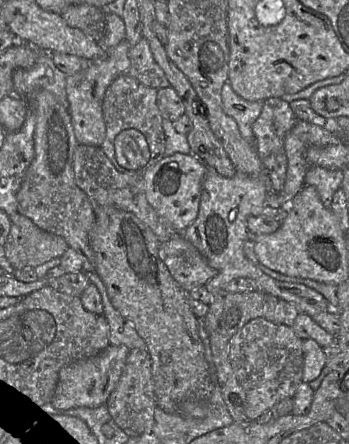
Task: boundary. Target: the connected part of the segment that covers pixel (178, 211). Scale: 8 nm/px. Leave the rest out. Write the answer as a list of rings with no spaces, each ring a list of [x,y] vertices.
[[[175,153],[163,157],[143,173],[145,195],[159,217],[177,232],[191,225],[198,216],[202,182],[207,165],[192,154]]]

